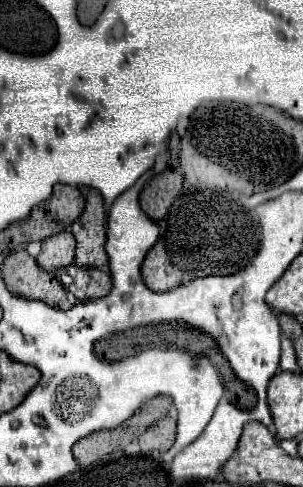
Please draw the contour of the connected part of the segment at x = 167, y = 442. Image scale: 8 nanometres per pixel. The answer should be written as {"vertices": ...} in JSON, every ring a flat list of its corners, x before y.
{"vertices":[[165,417,159,419,157,423,153,423,141,437,139,437,139,445,141,451,147,455,149,451,157,449,157,451,167,451,175,441,175,419]]}

